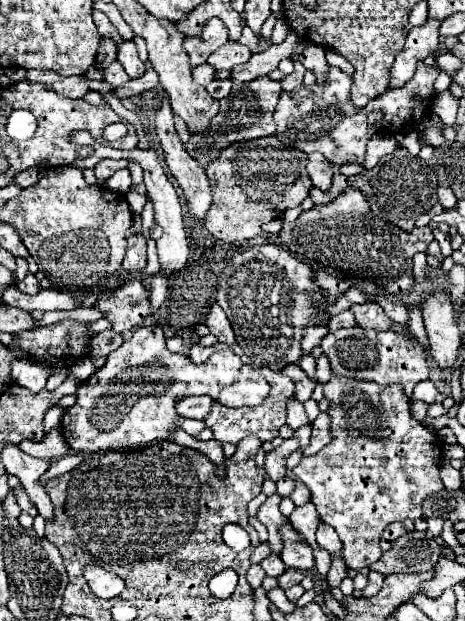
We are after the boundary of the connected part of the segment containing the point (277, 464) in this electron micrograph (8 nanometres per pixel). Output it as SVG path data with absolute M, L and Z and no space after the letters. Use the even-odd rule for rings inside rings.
M291 436L291 438L287 438L287 440L283 440L283 444L281 446L277 446L277 448L273 448L267 456L265 456L265 472L267 472L267 476L271 478L271 480L279 480L279 478L283 478L285 476L285 462L287 462L287 458L289 458L289 454L293 452L293 450L297 450L299 448L299 440L297 440L297 436Z

